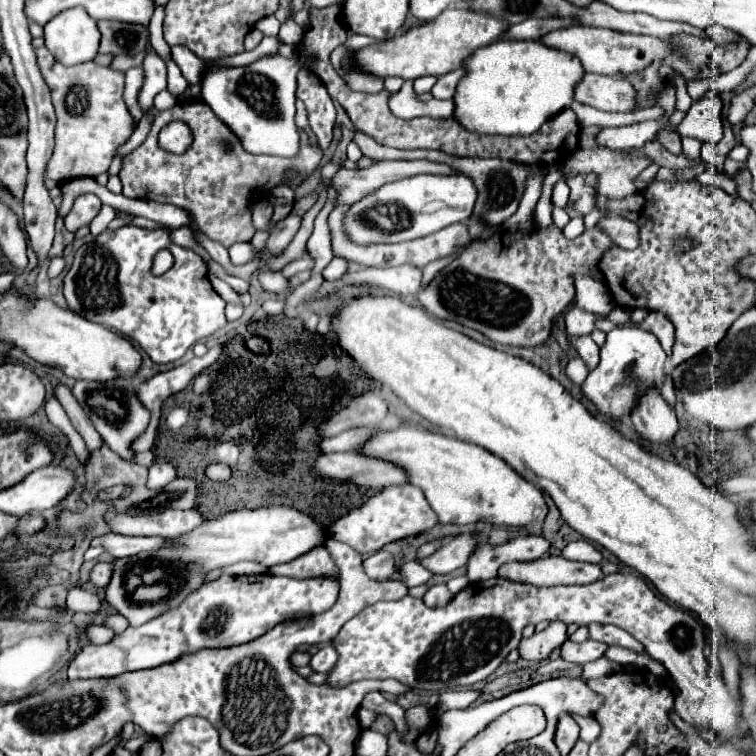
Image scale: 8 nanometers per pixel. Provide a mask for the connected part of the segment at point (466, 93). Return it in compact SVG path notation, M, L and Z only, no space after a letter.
M498 39L474 51L464 67L468 73L454 95L454 117L464 129L488 135L532 135L548 117L574 103L574 89L584 77L578 57L552 49L542 41Z

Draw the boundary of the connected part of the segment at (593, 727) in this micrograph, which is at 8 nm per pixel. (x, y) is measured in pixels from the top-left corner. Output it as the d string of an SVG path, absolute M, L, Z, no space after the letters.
M572 715L572 717L580 727L580 739L584 739L586 743L592 743L600 735L600 725L594 717L582 717L582 715Z

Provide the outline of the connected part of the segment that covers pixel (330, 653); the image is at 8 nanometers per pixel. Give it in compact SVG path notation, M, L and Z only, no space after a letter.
M324 645L318 649L316 655L310 657L310 667L316 671L316 673L326 673L334 667L334 663L338 661L338 653L332 649L332 645Z

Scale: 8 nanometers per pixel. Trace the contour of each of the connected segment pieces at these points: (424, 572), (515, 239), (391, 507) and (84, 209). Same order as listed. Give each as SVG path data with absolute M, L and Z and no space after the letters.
M414 559L402 565L402 577L404 577L406 587L416 587L416 585L430 581L434 575L430 573L430 569L424 569L424 565L418 559Z
M550 225L546 229L534 229L532 233L528 233L528 237L520 237L520 233L508 233L500 229L492 237L474 241L468 249L464 249L450 265L446 265L434 277L428 287L418 293L418 301L426 313L438 319L456 321L464 327L472 327L496 343L538 347L548 339L554 319L574 301L574 277L592 277L592 273L598 273L598 279L602 279L598 263L602 253L608 251L612 245L614 241L600 227L592 227L576 239L566 239L562 229L558 229L556 225Z
M404 483L404 485L394 485L384 489L382 493L370 497L366 503L362 503L358 509L352 509L348 515L340 517L330 529L330 537L350 545L352 549L356 549L362 555L370 555L380 551L384 545L398 541L398 539L406 539L418 533L424 533L428 529L432 529L438 523L436 513L432 511L432 507L428 505L424 493L420 487Z
M88 193L88 195L80 195L72 207L72 211L64 217L64 227L70 231L70 233L76 233L80 227L84 225L90 225L92 219L98 215L102 203L96 195Z

